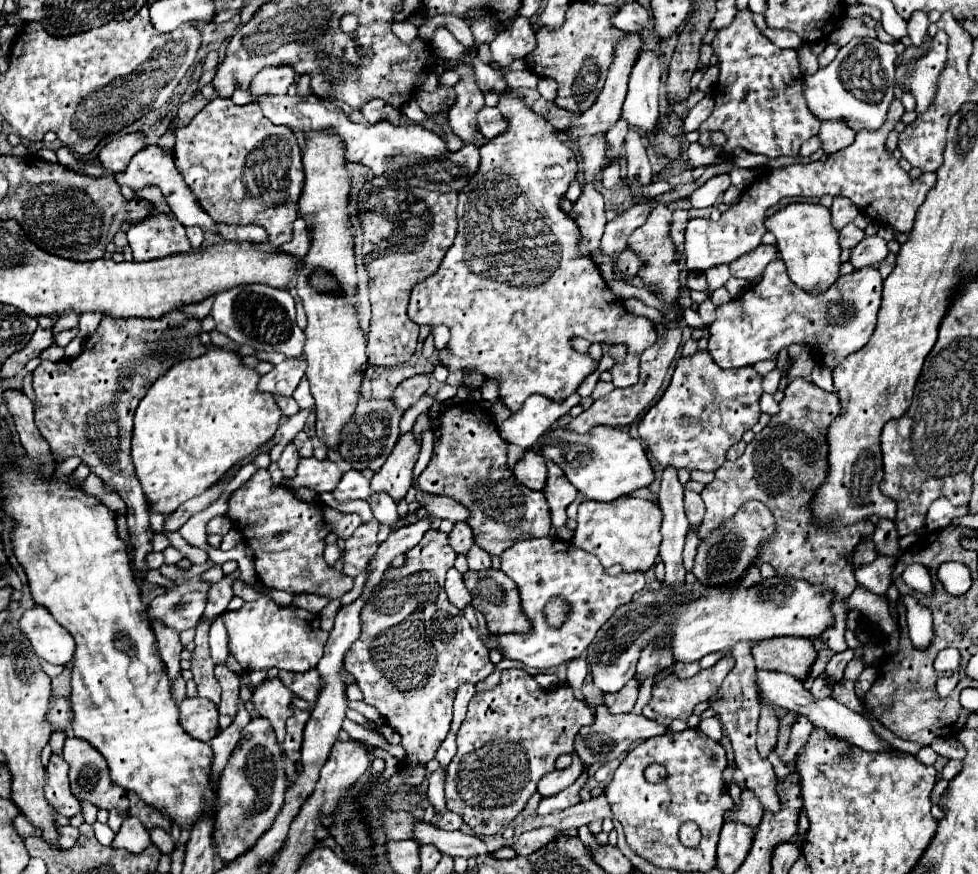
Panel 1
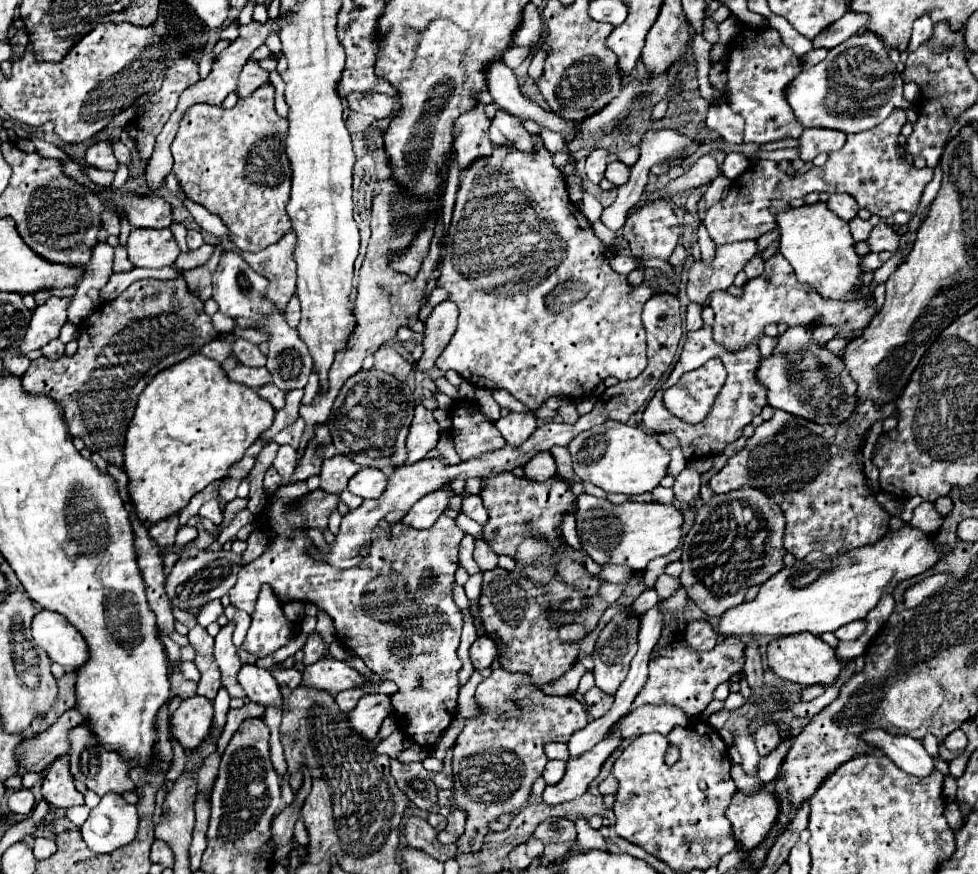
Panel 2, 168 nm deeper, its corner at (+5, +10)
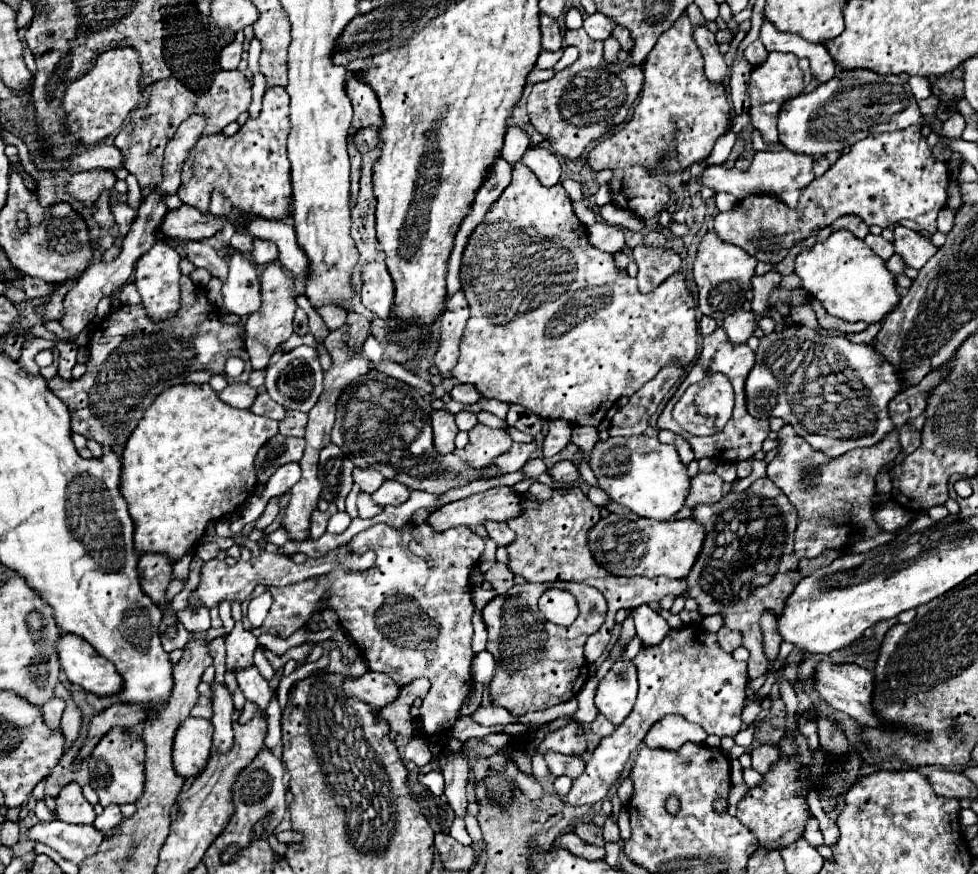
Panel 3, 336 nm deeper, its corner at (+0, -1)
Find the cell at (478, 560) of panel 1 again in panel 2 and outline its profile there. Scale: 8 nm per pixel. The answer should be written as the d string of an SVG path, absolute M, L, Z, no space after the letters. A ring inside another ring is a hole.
M476 540L476 548L474 548L474 560L480 566L482 572L492 570L494 566L498 566L498 556L494 554L494 550L486 544L486 540Z

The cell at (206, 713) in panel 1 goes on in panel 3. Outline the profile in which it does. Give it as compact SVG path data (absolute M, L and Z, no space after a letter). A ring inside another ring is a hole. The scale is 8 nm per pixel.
M189 717L179 725L173 741L173 765L179 775L187 779L203 771L211 751L211 735L209 719Z

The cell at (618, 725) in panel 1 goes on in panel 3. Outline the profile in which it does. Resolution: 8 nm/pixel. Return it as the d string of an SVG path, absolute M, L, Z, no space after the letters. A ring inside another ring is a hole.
M665 715L659 719L649 733L645 735L647 747L661 747L661 749L679 749L683 743L705 743L707 733L703 727L689 723L681 715Z

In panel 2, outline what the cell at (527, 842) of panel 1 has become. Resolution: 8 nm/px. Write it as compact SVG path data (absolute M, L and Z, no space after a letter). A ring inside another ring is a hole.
M550 818L550 820L544 820L542 824L538 824L534 838L542 840L544 844L576 842L576 828L574 828L574 822L570 822L566 818Z

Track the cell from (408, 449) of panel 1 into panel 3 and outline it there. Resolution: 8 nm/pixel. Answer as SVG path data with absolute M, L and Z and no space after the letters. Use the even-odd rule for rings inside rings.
M433 411L431 423L433 423L433 441L435 441L437 453L441 453L441 455L453 453L453 449L455 449L453 439L459 431L453 415L445 413L445 411Z

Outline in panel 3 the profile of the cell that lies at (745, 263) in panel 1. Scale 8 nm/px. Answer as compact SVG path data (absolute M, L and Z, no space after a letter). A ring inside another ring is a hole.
M707 231L707 235L699 243L697 259L693 263L693 277L699 289L701 313L721 323L727 315L741 309L745 301L745 291L751 285L751 277L755 273L755 265L757 265L757 259L753 255L745 253L735 245L719 241L715 231Z

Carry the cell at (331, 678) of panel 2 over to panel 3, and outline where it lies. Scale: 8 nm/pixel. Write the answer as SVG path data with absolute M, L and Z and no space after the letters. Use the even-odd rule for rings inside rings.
M367 671L361 677L347 677L343 681L343 691L349 699L357 699L371 705L373 709L379 709L391 703L401 689L387 675Z

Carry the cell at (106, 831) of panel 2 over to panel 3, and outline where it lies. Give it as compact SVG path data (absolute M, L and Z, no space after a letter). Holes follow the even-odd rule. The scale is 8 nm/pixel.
M107 805L107 807L103 809L103 813L95 817L93 827L95 827L103 837L113 837L115 831L121 827L121 821L123 821L123 813L121 813L119 805Z

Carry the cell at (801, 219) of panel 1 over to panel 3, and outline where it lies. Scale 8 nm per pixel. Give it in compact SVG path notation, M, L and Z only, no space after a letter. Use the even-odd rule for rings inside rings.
M847 229L833 231L825 241L817 241L811 249L801 249L795 257L795 275L801 279L803 287L823 303L829 315L845 321L877 323L899 303L895 275L887 271L883 259Z

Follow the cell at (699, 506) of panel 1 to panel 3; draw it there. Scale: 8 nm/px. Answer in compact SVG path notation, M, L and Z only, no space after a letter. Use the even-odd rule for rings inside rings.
M697 473L691 479L691 489L685 499L687 507L695 507L699 503L715 503L721 499L723 481L715 473Z

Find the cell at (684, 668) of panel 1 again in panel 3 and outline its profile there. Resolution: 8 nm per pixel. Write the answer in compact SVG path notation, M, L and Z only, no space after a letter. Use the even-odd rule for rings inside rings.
M721 627L717 631L717 643L723 651L731 653L733 649L737 649L741 645L741 635L739 635L739 631L727 631L727 627Z

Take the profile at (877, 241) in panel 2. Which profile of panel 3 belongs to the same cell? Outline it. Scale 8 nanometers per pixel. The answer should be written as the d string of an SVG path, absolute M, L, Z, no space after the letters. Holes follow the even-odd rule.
M897 225L893 235L895 235L895 241L893 241L895 253L901 255L905 265L909 265L913 269L921 269L931 259L931 255L935 255L935 251L937 251L935 245L931 245L925 237L921 237L919 233L915 233L907 227Z

